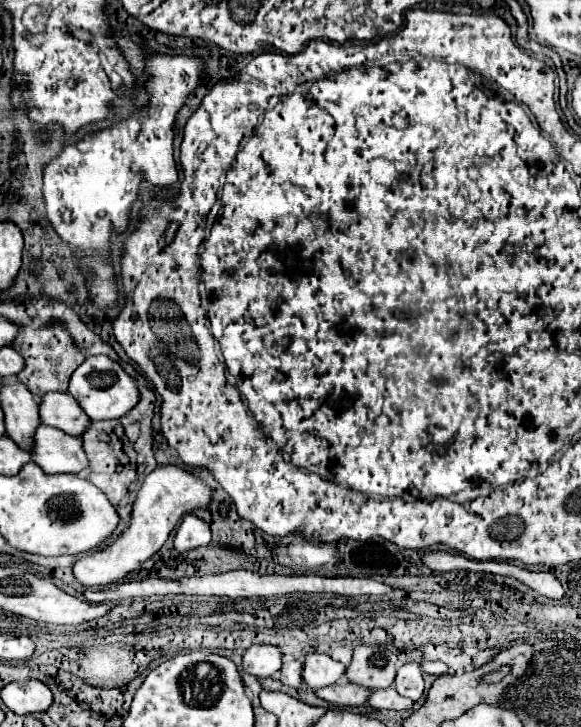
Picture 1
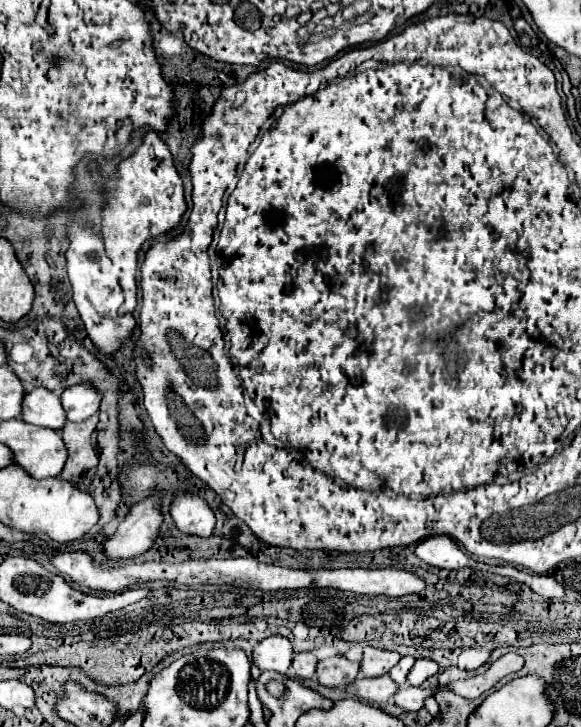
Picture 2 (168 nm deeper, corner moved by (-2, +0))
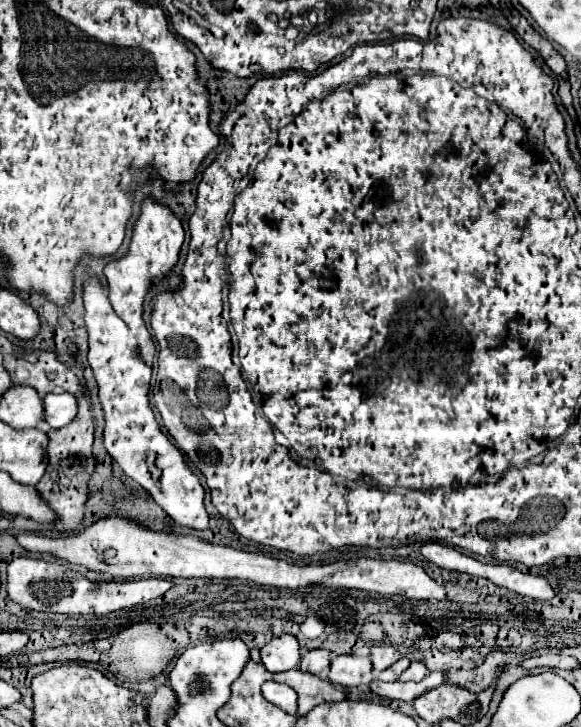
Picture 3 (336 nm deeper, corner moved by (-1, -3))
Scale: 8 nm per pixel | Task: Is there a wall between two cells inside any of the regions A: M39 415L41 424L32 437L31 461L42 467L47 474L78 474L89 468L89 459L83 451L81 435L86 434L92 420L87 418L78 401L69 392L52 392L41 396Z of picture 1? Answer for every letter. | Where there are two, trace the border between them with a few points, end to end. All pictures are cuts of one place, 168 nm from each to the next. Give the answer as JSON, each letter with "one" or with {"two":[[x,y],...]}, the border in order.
{"A":{"two":[[41,424],[54,426],[74,436],[80,436]]}}

